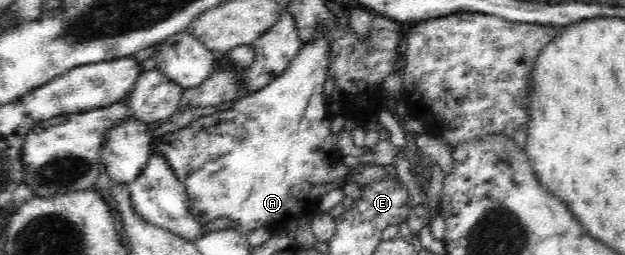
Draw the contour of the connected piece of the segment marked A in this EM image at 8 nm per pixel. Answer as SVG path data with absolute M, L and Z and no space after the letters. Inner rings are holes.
M319 29L308 42L304 42L300 46L300 50L296 52L292 62L288 64L288 68L276 76L274 80L271 80L264 88L256 90L252 94L246 94L242 98L235 101L231 109L216 112L210 116L201 116L200 118L194 118L188 126L184 126L182 130L176 130L176 132L168 132L164 136L160 136L154 139L154 150L163 154L170 165L170 169L174 171L174 174L184 183L190 210L194 213L196 220L202 225L216 218L230 218L236 222L236 228L241 232L245 233L247 230L254 230L254 228L267 228L271 231L281 232L285 225L292 220L298 220L301 216L316 215L318 209L316 204L318 200L326 194L329 190L345 189L347 191L356 191L359 186L364 186L364 184L370 184L378 178L384 178L386 174L391 170L388 167L383 166L370 166L366 164L360 164L359 167L354 168L351 173L349 173L344 164L342 163L342 156L338 152L337 148L334 146L334 138L332 137L332 129L330 123L336 116L336 114L330 111L330 100L328 100L328 95L324 93L324 84L326 80L329 79L328 69L331 59L331 52L329 40L327 39L328 33L324 29Z

